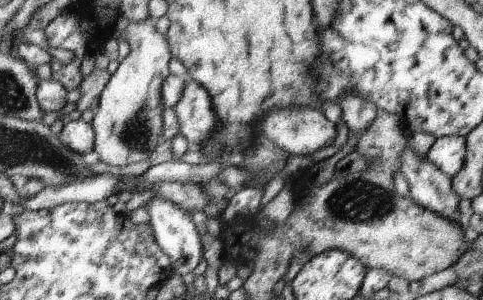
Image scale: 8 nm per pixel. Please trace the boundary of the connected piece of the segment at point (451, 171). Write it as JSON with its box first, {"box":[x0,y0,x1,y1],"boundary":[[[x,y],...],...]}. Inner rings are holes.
{"box":[426,136,465,178],"boundary":[[[461,136],[436,138],[427,152],[426,160],[448,178],[454,177],[465,161],[465,139]]]}

